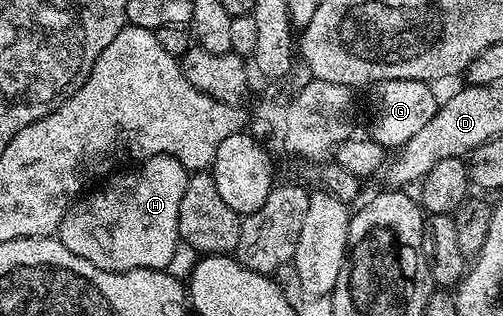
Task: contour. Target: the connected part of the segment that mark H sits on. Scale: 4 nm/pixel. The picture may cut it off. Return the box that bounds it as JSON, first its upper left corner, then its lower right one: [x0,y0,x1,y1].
[55,154,190,270]

